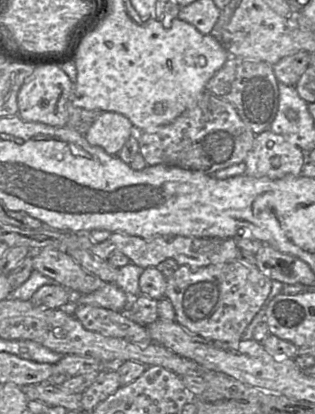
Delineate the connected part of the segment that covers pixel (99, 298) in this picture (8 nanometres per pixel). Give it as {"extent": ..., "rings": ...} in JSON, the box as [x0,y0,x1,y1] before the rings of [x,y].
{"extent":[59,283,130,314],"rings":[[[105,283],[99,289],[90,294],[71,292],[71,302],[59,309],[65,310],[69,314],[74,314],[78,305],[88,304],[103,307],[115,312],[121,312],[130,301],[128,296],[121,288],[114,283]]]}

